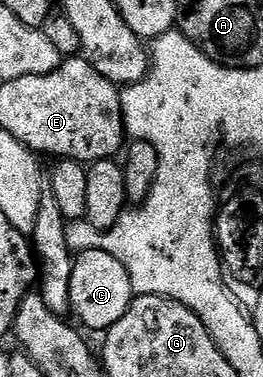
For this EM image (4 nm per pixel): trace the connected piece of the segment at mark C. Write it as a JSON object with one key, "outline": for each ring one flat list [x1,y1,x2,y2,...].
{"outline":[[103,251,81,252,73,262,70,293,73,314,78,314,77,322,83,328,91,327,94,331,105,333,112,325,116,325,116,321,120,321,120,317,124,317,124,313,128,313,136,298,128,269,124,269,124,265,120,265,120,261,112,257,112,253]]}

